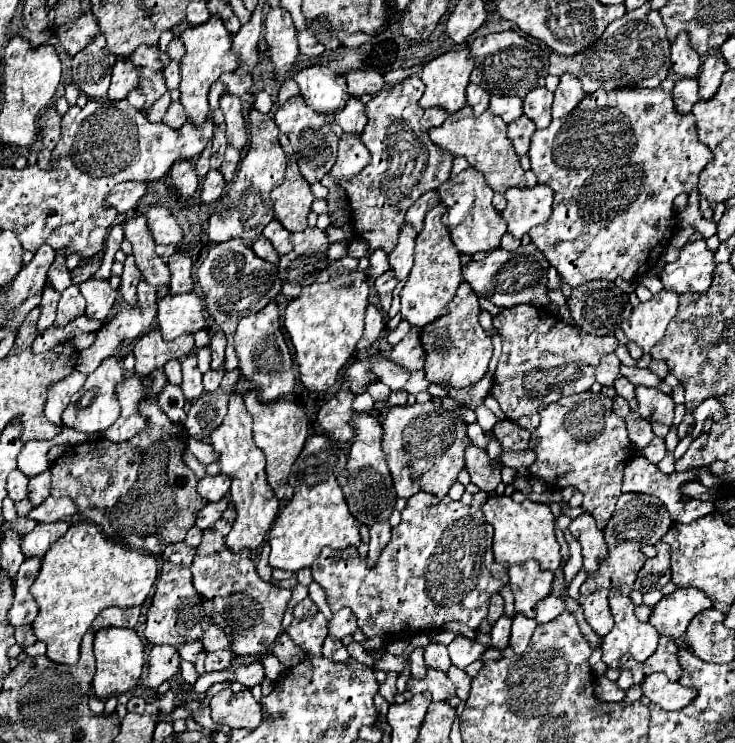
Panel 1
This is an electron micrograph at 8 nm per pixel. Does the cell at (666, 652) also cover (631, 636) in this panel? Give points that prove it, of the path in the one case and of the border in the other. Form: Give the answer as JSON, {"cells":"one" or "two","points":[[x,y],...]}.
{"cells":"two","points":[[620,668],[620,660],[625,655],[630,655],[631,659],[637,660],[638,662],[644,662],[644,660],[647,660],[656,651],[660,636]]}

